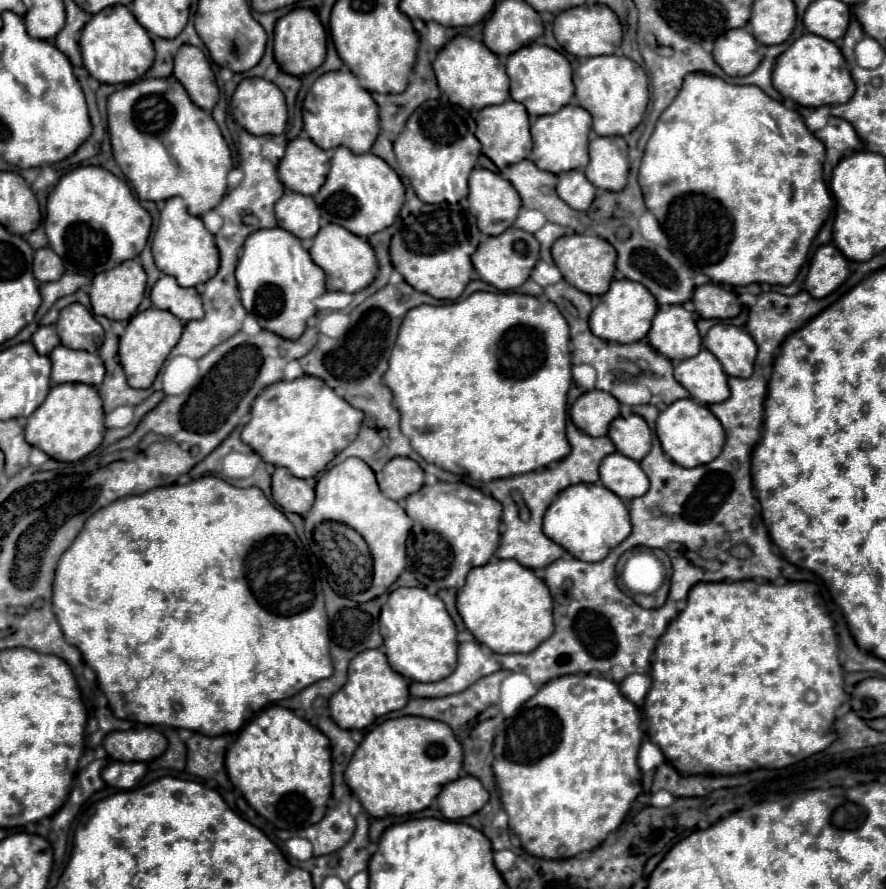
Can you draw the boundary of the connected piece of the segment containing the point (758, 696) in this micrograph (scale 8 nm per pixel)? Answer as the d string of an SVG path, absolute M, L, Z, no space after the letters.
M734 581L734 583L696 583L688 593L686 609L678 613L678 617L668 625L666 635L660 637L660 643L654 651L652 661L652 689L646 695L644 715L648 719L648 737L654 745L662 749L666 759L682 773L682 775L700 775L700 773L744 773L754 769L782 769L794 765L814 753L824 751L838 735L832 731L836 709L844 703L844 677L838 661L838 641L834 633L832 619L826 609L818 605L824 600L814 583L808 581L790 581L782 587L774 583L758 583L758 581Z

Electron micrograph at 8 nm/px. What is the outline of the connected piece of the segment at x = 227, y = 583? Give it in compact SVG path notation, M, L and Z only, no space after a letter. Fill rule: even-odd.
M206 475L200 479L194 479L188 485L168 485L168 487L156 487L148 493L124 497L120 501L114 501L112 505L96 511L80 531L80 535L74 539L70 549L60 557L56 579L54 579L54 597L52 597L52 609L58 617L58 623L64 631L64 637L68 643L76 645L86 661L88 667L96 671L98 687L108 697L110 709L118 719L130 719L144 725L168 725L174 729L190 729L200 731L209 737L216 737L229 732L236 732L244 727L256 713L260 713L266 705L288 699L308 685L326 679L332 675L332 661L330 661L330 649L328 649L328 615L324 609L324 595L320 589L318 579L313 576L314 568L300 569L300 565L318 565L322 550L309 550L312 547L310 540L296 539L298 534L294 531L294 525L286 519L286 515L274 507L266 495L258 487L238 489L230 483L226 483L220 477ZM250 551L260 551L260 563L262 569L266 569L266 585L264 587L252 587L250 575L246 573L246 557L250 557Z

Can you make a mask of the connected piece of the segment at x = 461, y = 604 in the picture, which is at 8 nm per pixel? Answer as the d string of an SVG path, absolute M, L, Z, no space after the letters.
M498 559L494 563L472 569L466 577L466 585L458 591L456 607L466 629L476 637L478 643L484 643L494 653L530 653L532 649L536 649L536 645L540 645L554 633L550 591L532 569L520 565L518 561Z

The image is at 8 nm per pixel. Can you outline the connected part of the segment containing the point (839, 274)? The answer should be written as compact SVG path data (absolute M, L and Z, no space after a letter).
M828 243L814 253L804 285L812 297L820 299L838 289L846 279L848 259L840 253L840 249L836 249L834 243Z

